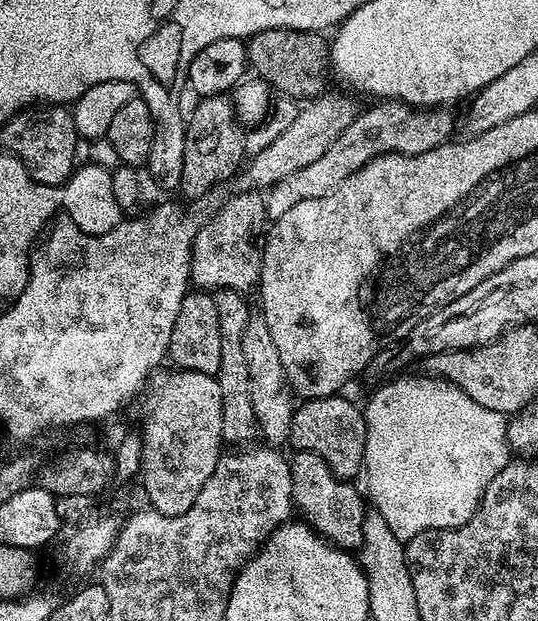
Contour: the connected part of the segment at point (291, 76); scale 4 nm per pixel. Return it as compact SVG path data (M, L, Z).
M282 27L252 35L246 44L248 66L278 94L295 101L309 101L326 90L331 70L330 42L324 34Z

